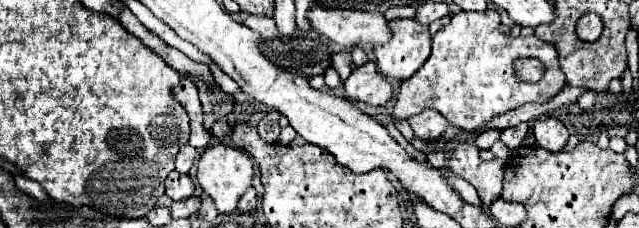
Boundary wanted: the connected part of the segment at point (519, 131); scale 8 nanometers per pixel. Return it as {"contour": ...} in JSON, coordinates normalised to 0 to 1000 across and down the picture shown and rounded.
{"contour":[[[817,535],[817,544],[811,544],[811,553],[804,553],[804,561],[792,570],[792,579],[786,579],[786,623],[789,623],[798,658],[804,658],[804,649],[811,649],[811,640],[817,632],[817,605],[820,605],[823,579],[826,579],[826,544]]]}

